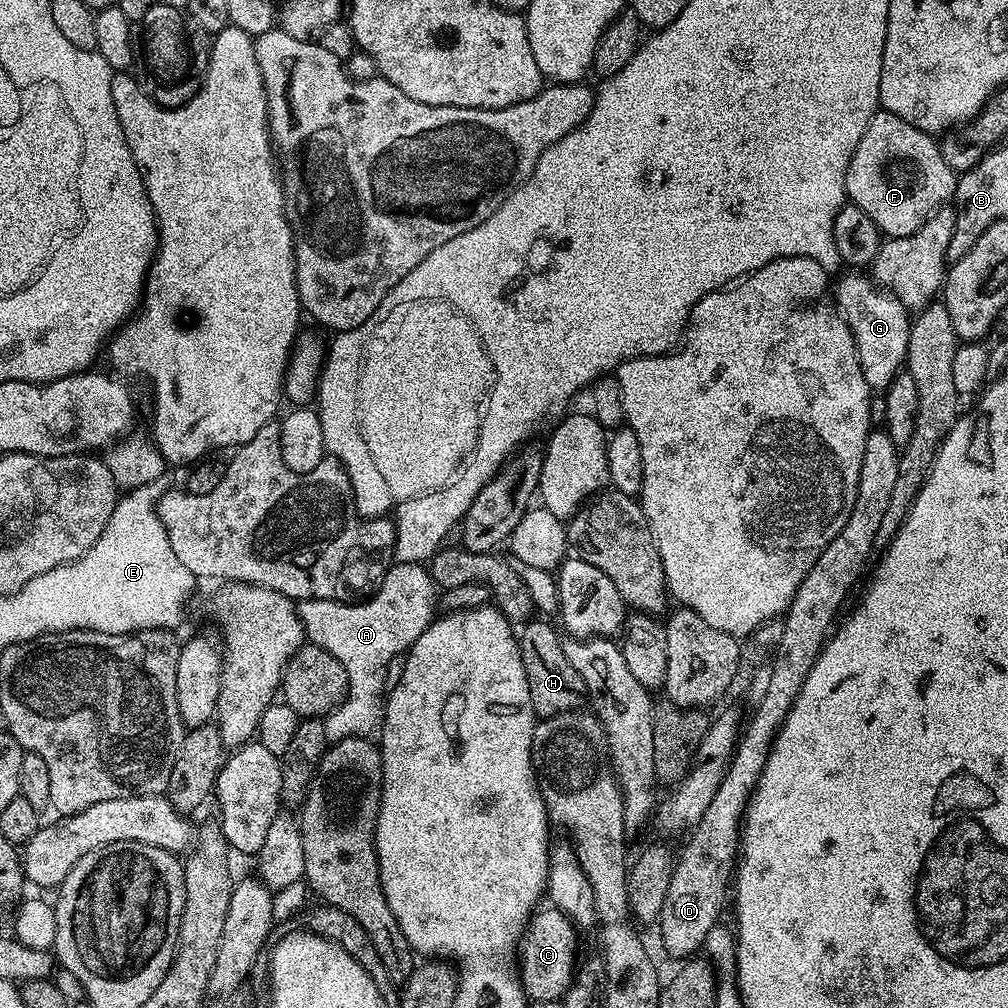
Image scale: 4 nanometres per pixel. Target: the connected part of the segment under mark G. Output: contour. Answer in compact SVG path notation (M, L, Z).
M860 270L849 273L849 276L842 277L837 284L835 281L835 307L852 332L858 362L862 366L862 378L866 378L869 389L887 390L908 359L910 312L897 296L877 284L871 275Z

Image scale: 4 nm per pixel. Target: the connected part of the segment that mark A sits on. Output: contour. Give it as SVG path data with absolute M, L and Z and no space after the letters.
M393 563L384 575L380 589L372 593L363 602L341 602L338 600L302 600L298 604L300 621L304 627L304 635L311 643L326 649L338 662L342 662L342 670L346 670L348 693L342 703L327 716L323 717L326 738L330 742L345 740L351 736L371 737L381 727L386 703L383 683L386 679L386 666L394 655L407 653L408 647L420 637L434 619L432 611L438 608L438 589L432 580L431 571L423 563Z

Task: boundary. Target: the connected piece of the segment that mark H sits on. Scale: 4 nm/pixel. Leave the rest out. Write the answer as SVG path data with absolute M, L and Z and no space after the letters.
M532 618L519 629L520 653L522 666L526 670L526 678L530 682L530 698L532 709L537 717L553 716L563 712L575 712L586 704L586 689L578 670L570 666L570 658L566 658L564 640L561 633L547 624L547 619Z

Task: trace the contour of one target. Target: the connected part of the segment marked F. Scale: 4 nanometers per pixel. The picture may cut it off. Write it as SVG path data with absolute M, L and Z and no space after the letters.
M880 110L858 142L846 170L847 199L878 226L885 237L914 234L953 199L957 173L946 166L935 135L918 130L910 122Z

